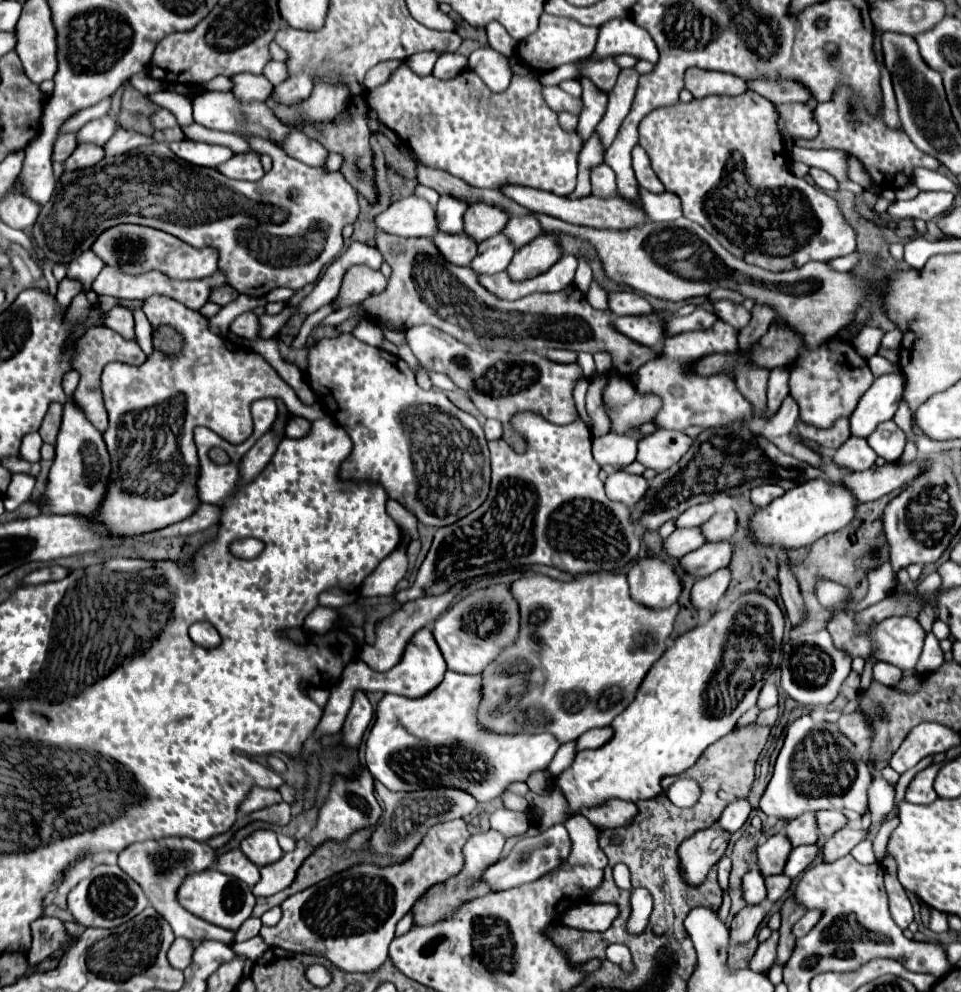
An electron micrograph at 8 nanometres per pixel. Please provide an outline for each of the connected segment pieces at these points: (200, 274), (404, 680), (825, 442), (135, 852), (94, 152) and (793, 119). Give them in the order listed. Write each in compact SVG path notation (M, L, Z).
M116 225L108 231L104 231L98 239L96 245L92 247L92 251L106 263L118 269L124 269L124 273L146 273L146 271L162 271L172 279L204 279L208 275L212 275L218 269L218 251L212 247L204 247L204 249L196 249L184 241L180 241L174 235L168 235L164 231L158 229L150 229L150 227L142 227L142 225Z
M420 629L418 633L414 633L412 641L404 649L402 661L396 667L392 667L390 671L386 671L386 673L371 673L371 669L368 665L364 665L364 661L360 661L360 659L352 661L350 665L346 665L338 685L334 685L330 689L330 693L332 693L330 701L327 702L323 711L322 721L318 723L316 733L314 733L316 741L320 741L324 735L336 735L342 729L344 717L346 717L351 707L356 691L362 691L362 693L384 691L384 693L394 693L394 695L418 699L418 697L428 695L432 689L436 689L436 685L442 683L444 673L446 673L446 661L442 657L442 653L440 653L440 649L438 649L432 633L430 633L430 629Z
M848 419L836 421L836 427L832 429L804 429L804 425L798 425L798 431L802 437L812 437L812 441L820 443L822 447L840 447L850 437Z
M166 837L160 841L132 843L118 855L120 869L124 869L124 873L130 875L142 887L150 905L170 923L176 937L184 937L194 943L202 941L202 939L216 939L222 943L232 943L234 941L232 931L208 925L204 919L198 919L196 915L182 909L180 903L176 901L176 891L182 885L184 877L206 871L214 863L216 863L216 851L208 843L200 843L200 841L194 841L188 837Z
M82 143L76 147L76 151L66 159L64 169L66 171L76 171L80 167L92 167L104 157L104 147L94 145L94 143Z
M778 103L776 109L784 119L788 135L794 141L812 139L818 135L818 123L814 119L814 111L806 103Z

